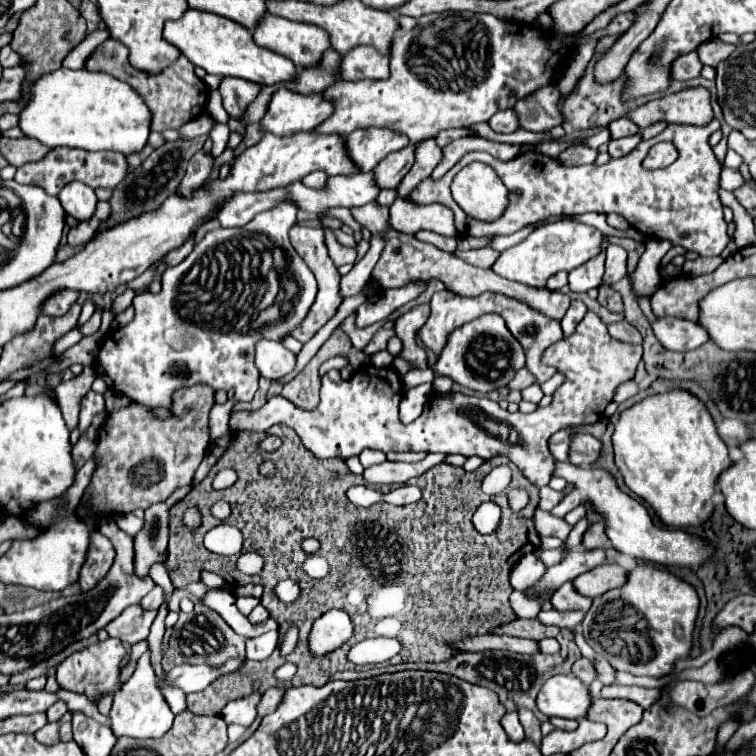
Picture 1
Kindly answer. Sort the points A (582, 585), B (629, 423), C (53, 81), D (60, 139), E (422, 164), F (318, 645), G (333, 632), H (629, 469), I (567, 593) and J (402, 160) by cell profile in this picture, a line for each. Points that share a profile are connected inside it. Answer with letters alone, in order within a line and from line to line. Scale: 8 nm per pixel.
A
B H
C D
E
F G
I
J

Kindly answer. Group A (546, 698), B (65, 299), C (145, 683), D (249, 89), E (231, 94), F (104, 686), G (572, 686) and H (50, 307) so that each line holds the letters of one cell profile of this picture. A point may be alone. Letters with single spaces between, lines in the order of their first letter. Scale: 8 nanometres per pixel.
A G
B H
C
D E
F

